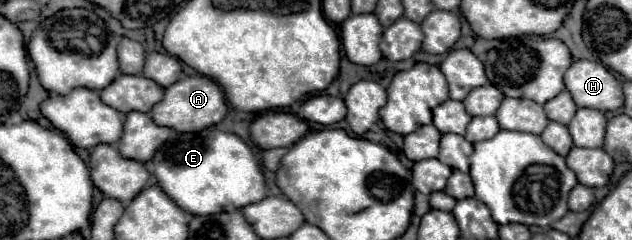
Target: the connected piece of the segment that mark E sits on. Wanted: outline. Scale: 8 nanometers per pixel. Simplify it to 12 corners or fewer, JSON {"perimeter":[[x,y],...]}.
{"perimeter":[[178,133],[154,155],[192,215],[258,203],[264,175],[234,133]]}

